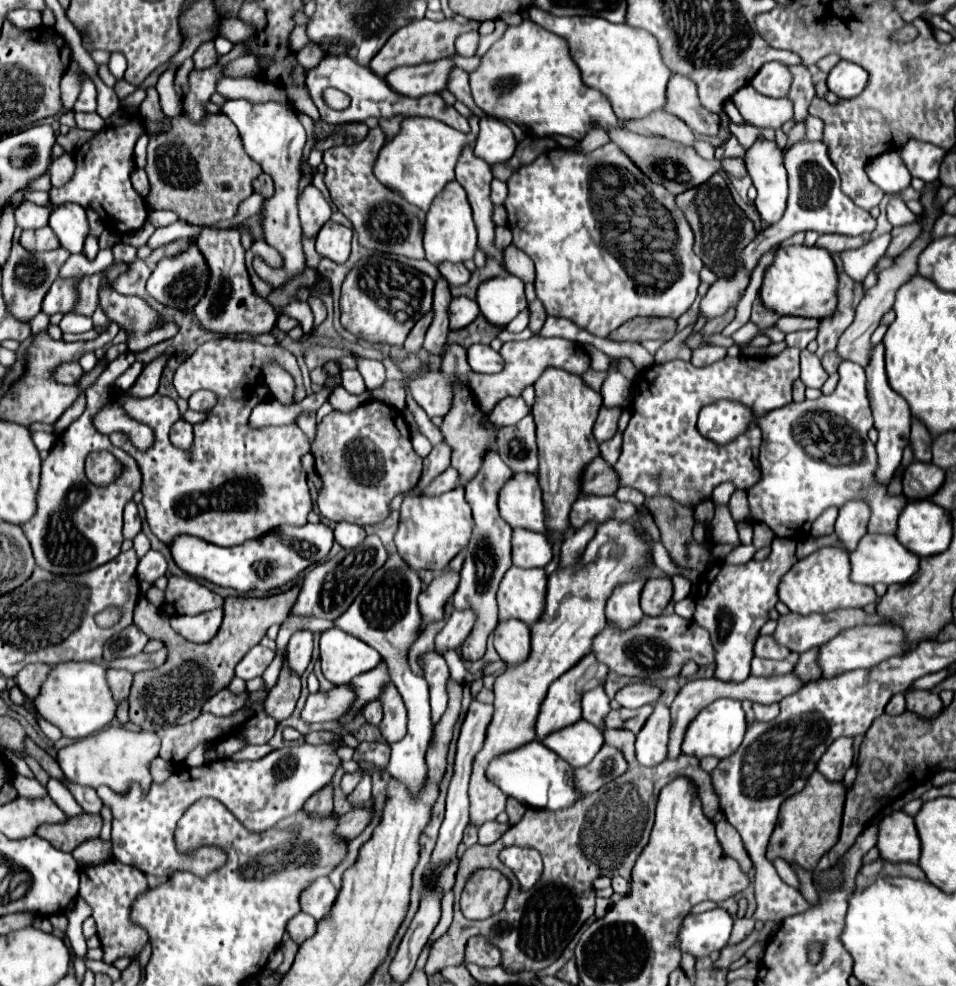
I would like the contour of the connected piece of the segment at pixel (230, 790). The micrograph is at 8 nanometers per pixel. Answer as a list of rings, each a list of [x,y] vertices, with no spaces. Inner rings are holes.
[[[340,740],[332,744],[290,744],[272,750],[254,762],[216,760],[200,768],[184,768],[174,772],[164,784],[152,784],[148,794],[142,794],[134,784],[126,796],[100,786],[96,792],[104,806],[112,810],[112,856],[122,864],[130,864],[144,874],[168,878],[174,870],[190,870],[198,876],[220,868],[226,854],[220,848],[200,848],[190,854],[180,854],[174,846],[174,830],[180,816],[200,798],[216,798],[222,802],[248,830],[262,832],[272,828],[278,820],[294,814],[304,802],[332,780],[336,768],[342,764],[336,750]]]

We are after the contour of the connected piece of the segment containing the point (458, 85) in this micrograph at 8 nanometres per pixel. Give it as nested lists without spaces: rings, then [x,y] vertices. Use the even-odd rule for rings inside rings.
[[[460,68],[452,70],[452,76],[448,80],[447,89],[456,97],[458,101],[466,104],[466,106],[479,118],[487,116],[485,112],[478,108],[471,95],[471,90],[468,82],[468,74]]]

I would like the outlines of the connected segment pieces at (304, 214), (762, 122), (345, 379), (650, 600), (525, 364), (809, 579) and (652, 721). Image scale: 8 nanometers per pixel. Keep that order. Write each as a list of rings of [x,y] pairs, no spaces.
[[[308,184],[298,200],[300,208],[300,220],[302,220],[302,232],[306,238],[314,238],[318,230],[324,226],[324,222],[330,220],[330,204],[324,200],[320,190],[312,184]]]
[[[750,84],[740,88],[740,92],[732,96],[732,102],[740,110],[742,118],[754,126],[780,128],[784,122],[792,120],[792,114],[794,114],[792,100],[762,96]]]
[[[344,370],[342,372],[342,388],[346,388],[350,394],[360,394],[366,390],[364,380],[358,370]]]
[[[648,578],[644,592],[640,594],[640,606],[646,616],[660,616],[668,602],[672,600],[672,582],[670,578]]]
[[[532,336],[532,338],[520,340],[520,342],[504,342],[500,348],[500,356],[504,358],[502,372],[498,372],[498,374],[468,372],[468,376],[460,376],[460,380],[468,380],[468,388],[472,388],[472,396],[476,396],[476,404],[480,404],[480,408],[484,408],[484,412],[490,412],[494,408],[494,404],[506,396],[520,396],[522,390],[526,386],[532,386],[546,368],[562,368],[576,376],[582,376],[590,368],[588,352],[580,344],[564,340],[564,338]]]
[[[820,548],[810,556],[798,560],[786,572],[786,576],[780,580],[778,598],[796,614],[826,614],[838,608],[862,608],[870,602],[876,602],[878,596],[872,586],[860,586],[850,580],[848,552],[844,552],[842,548]]]
[[[662,702],[654,704],[652,716],[636,736],[636,760],[642,766],[656,766],[666,758],[670,732],[670,708]]]

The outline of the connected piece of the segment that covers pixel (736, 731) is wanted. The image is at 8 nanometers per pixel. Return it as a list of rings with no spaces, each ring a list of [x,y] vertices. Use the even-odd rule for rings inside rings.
[[[720,698],[716,702],[712,702],[708,708],[704,708],[704,712],[700,712],[692,724],[686,730],[686,738],[682,744],[682,750],[686,756],[696,756],[706,758],[706,756],[714,756],[718,760],[724,760],[728,756],[732,756],[732,752],[736,752],[736,748],[742,744],[746,732],[746,718],[744,718],[744,710],[740,700],[732,700],[732,698]]]

